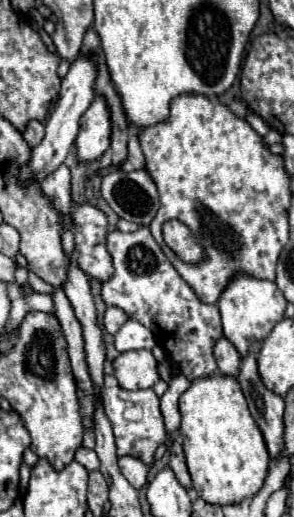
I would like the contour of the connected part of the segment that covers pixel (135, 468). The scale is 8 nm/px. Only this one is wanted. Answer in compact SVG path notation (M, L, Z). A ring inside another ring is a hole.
M121 457L121 459L119 459L119 467L121 467L123 477L125 477L135 489L141 489L141 487L147 483L147 471L149 471L149 469L147 469L139 459Z

